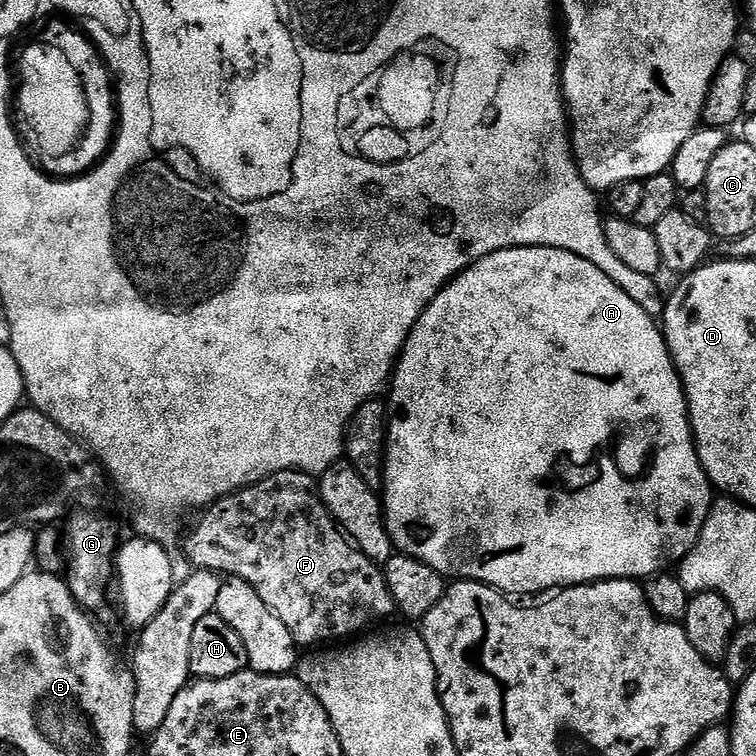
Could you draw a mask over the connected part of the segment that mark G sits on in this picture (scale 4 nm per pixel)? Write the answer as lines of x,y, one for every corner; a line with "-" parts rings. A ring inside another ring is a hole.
75,512
67,517
64,532
62,528
62,556
66,561
66,572
68,568
66,583
80,607
97,614
108,604
108,583
113,583
116,571
116,528
96,512

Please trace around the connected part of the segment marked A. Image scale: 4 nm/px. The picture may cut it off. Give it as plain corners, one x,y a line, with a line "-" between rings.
507,248
498,250
478,262
474,262
465,272
455,276
448,285
426,306
426,310
418,318
418,322
410,330
410,338
406,338
406,346
396,361
396,370
392,374
388,406
388,455
384,458
384,479
382,481
382,503
384,505
384,521
392,539
392,547
397,553
413,556
426,566
441,572
445,578
459,578
464,582
486,584
489,589
503,592
505,597
532,596
535,592
548,592
567,589
569,584
594,584
597,582
643,582
673,566
690,554
690,550
698,542
702,534
702,526
706,526
706,518
714,503
714,489
702,462
698,458
696,442
692,438
692,419
688,417
688,399
684,393
684,384
672,361
668,343
664,341
661,325
626,290
614,286
598,266
594,266
586,258
578,258
578,254
570,254
557,248

